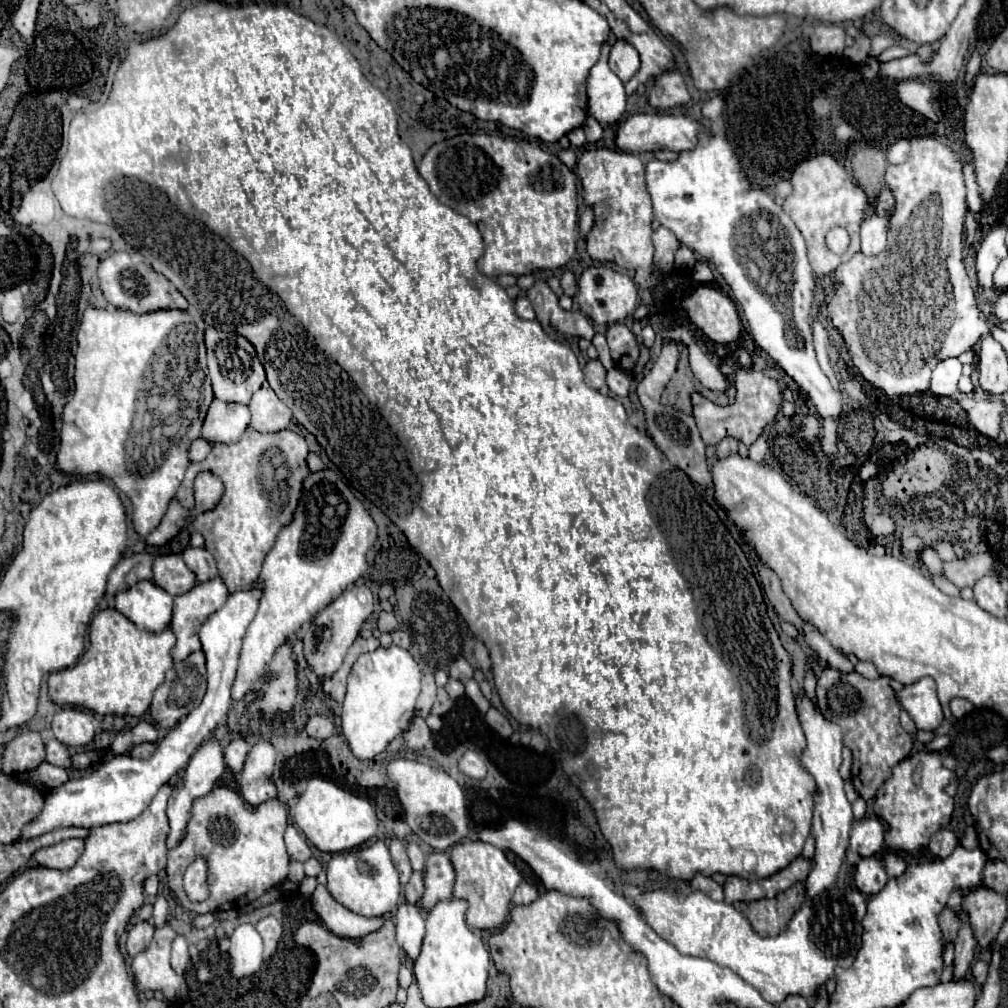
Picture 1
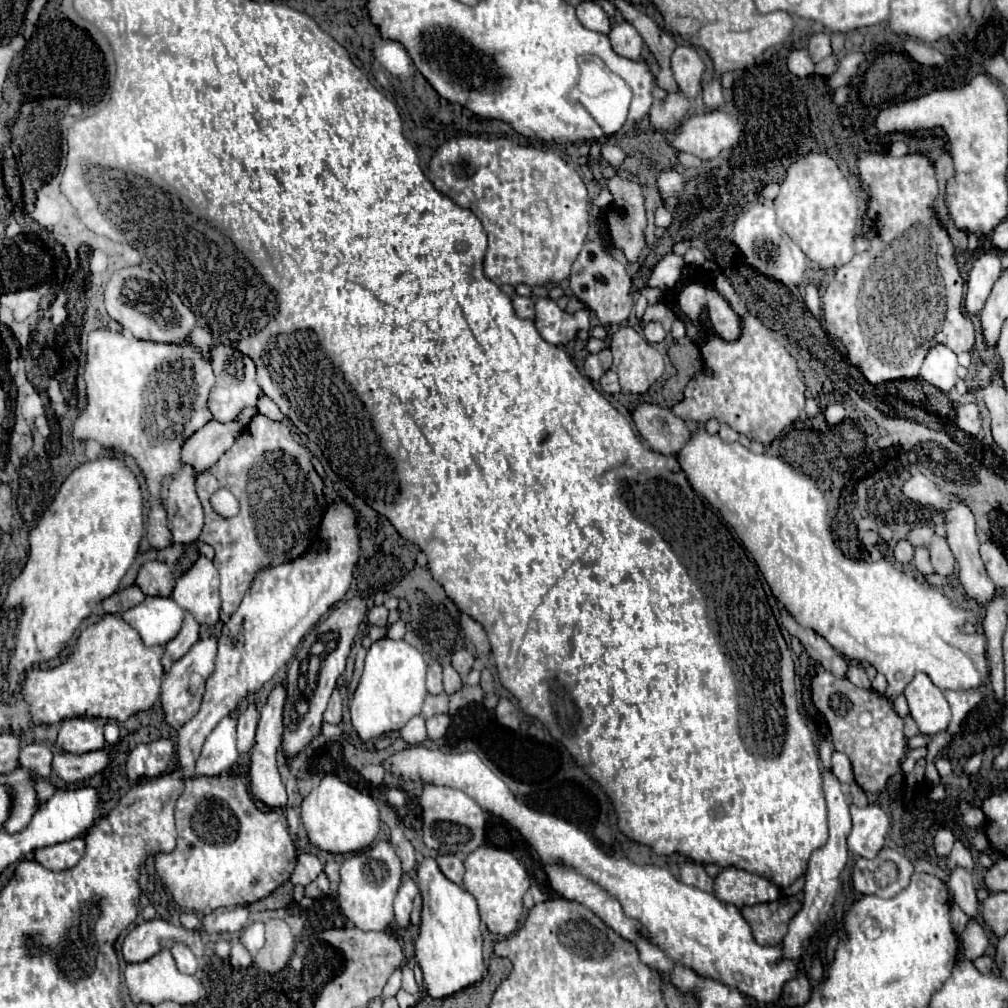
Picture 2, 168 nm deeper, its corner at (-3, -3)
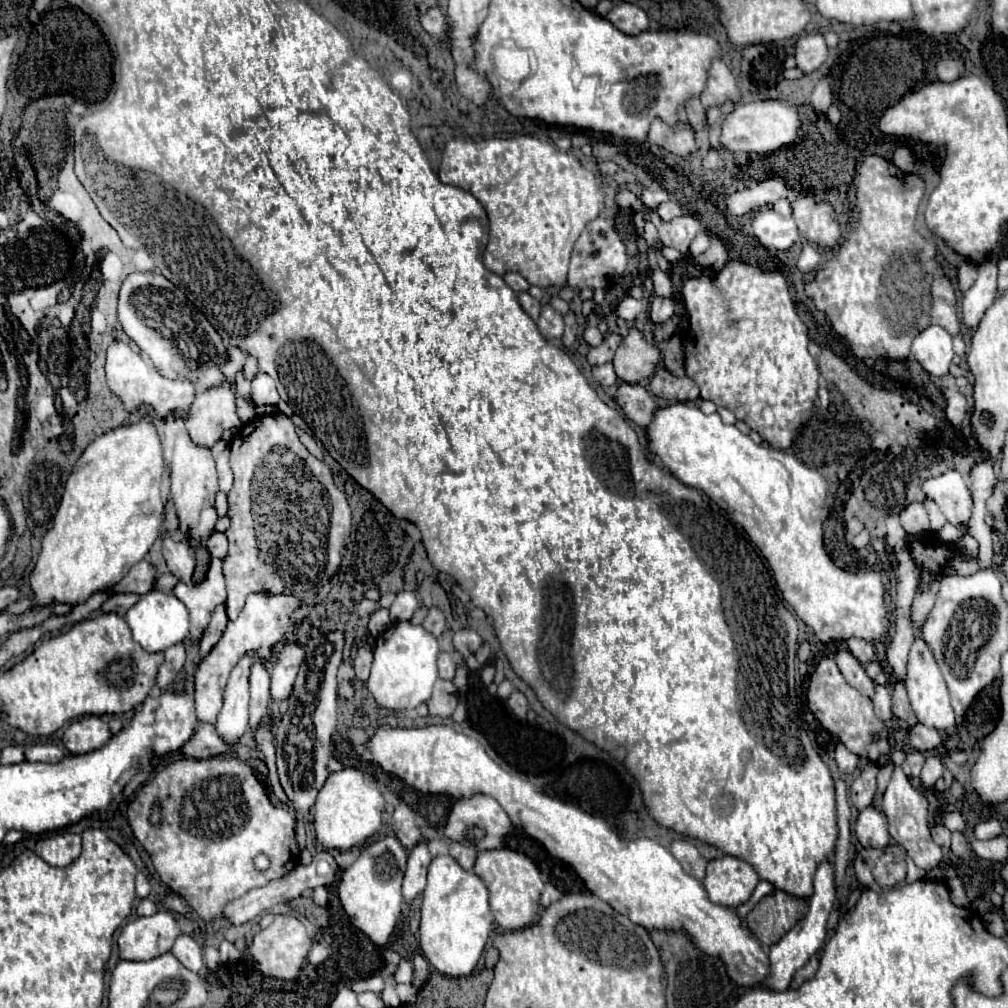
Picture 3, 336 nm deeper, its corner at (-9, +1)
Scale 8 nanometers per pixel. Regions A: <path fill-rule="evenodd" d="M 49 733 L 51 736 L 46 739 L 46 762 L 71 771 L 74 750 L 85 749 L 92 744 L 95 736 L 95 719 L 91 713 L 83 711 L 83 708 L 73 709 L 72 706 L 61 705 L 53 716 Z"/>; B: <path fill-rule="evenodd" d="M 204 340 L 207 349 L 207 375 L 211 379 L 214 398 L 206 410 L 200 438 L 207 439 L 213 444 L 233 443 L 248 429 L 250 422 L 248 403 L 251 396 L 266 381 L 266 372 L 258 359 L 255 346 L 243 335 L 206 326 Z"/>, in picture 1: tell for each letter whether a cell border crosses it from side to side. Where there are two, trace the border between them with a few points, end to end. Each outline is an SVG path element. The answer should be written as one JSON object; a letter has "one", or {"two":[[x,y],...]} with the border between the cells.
{"A":{"two":[[50,736],[57,738],[68,747],[74,749]]},"B":{"two":[[214,398],[231,401],[247,405]]}}

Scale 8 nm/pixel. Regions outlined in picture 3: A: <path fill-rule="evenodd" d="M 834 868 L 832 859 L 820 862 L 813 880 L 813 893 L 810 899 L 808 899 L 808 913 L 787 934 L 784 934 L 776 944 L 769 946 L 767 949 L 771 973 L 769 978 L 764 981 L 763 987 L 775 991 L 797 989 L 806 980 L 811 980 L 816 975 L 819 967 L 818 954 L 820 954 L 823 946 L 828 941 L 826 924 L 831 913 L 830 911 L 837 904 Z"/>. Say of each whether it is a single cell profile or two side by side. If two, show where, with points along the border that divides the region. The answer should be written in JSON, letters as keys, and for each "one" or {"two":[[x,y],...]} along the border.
{"A":{"two":[[817,955],[814,954],[793,974],[789,988]]}}

